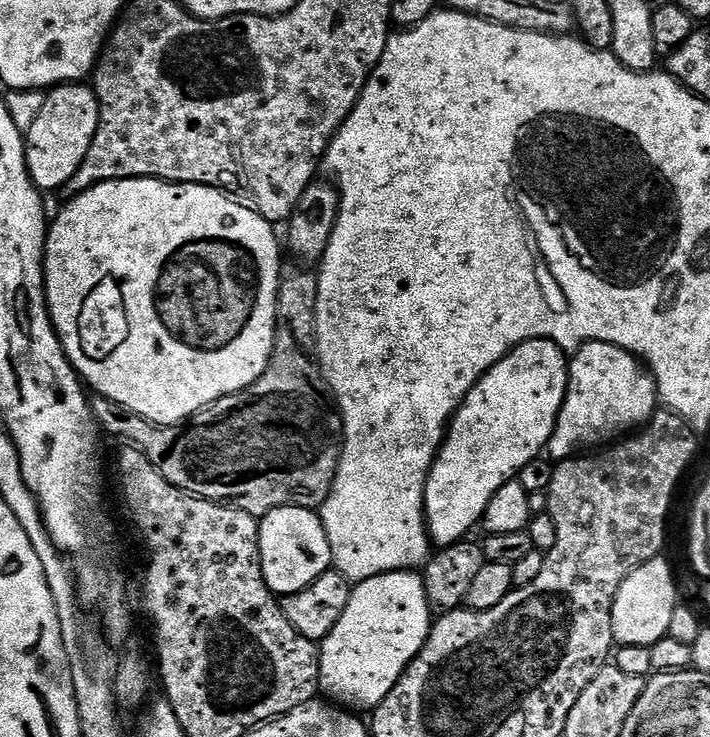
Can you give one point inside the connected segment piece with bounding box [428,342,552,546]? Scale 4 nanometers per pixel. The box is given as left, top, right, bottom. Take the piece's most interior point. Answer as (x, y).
(485, 431)

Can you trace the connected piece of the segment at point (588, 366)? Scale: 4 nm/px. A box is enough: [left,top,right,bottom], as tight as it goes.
[548,342,644,462]

